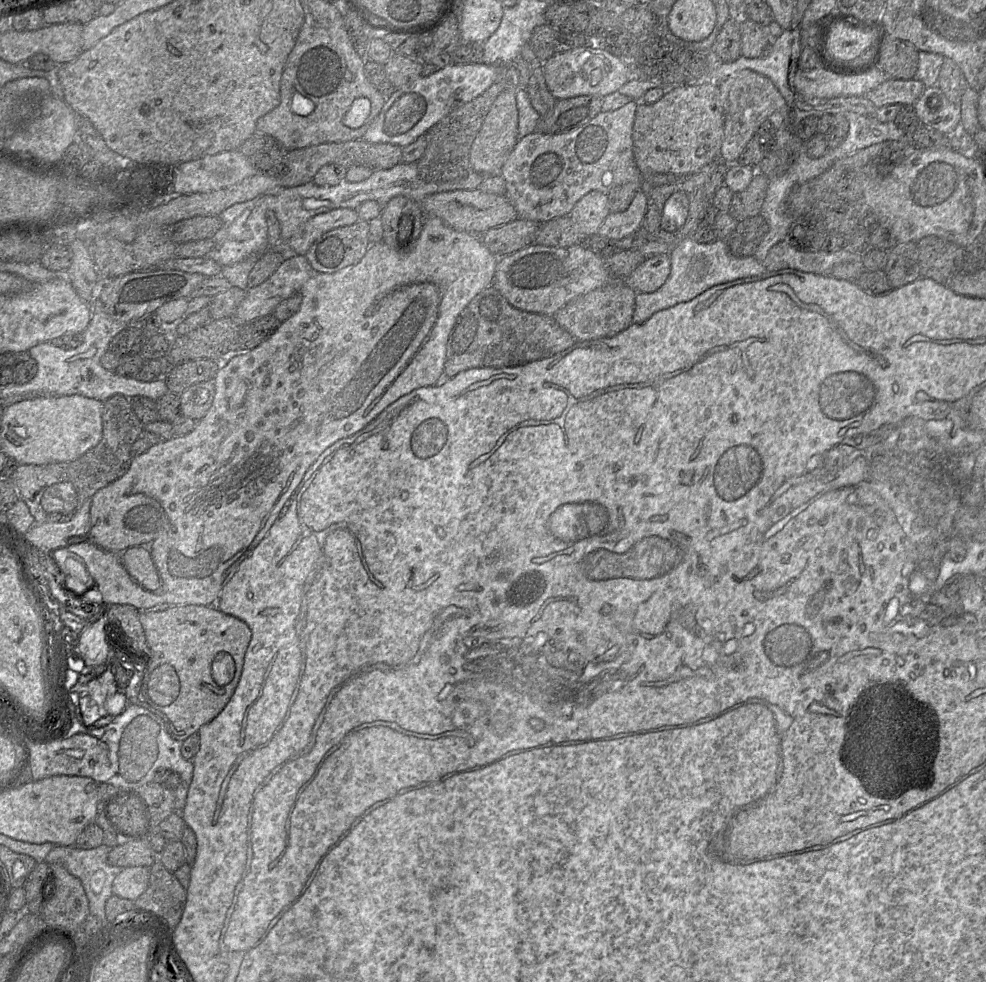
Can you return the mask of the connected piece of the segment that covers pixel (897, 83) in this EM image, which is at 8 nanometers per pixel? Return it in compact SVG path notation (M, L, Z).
M888 78L881 85L866 94L878 108L891 104L913 106L925 91L926 86L917 79L902 80Z

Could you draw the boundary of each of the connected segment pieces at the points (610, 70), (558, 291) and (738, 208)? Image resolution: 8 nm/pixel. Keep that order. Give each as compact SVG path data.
M595 41L551 56L543 62L542 68L547 87L557 100L582 95L605 97L632 78L632 68Z
M533 243L498 258L493 285L512 306L552 316L574 298L612 281L625 281L625 279L615 279L606 266L605 258L580 244L552 247Z
M756 172L751 183L744 191L734 193L729 208L730 215L737 221L760 215L768 186L768 178Z

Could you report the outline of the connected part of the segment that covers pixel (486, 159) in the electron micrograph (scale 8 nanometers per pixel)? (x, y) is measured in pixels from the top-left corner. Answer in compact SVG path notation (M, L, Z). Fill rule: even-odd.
M510 85L498 95L491 105L470 149L470 167L472 171L485 176L500 174L505 161L517 144L519 137L516 91L517 87Z

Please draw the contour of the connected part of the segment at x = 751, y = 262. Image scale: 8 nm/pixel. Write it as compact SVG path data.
M688 237L673 246L668 255L671 260L671 271L665 283L654 292L636 293L633 323L643 323L654 313L690 301L716 285L758 276L766 271L763 262L759 262L755 257L736 258L732 256L721 239L701 244L692 237Z

